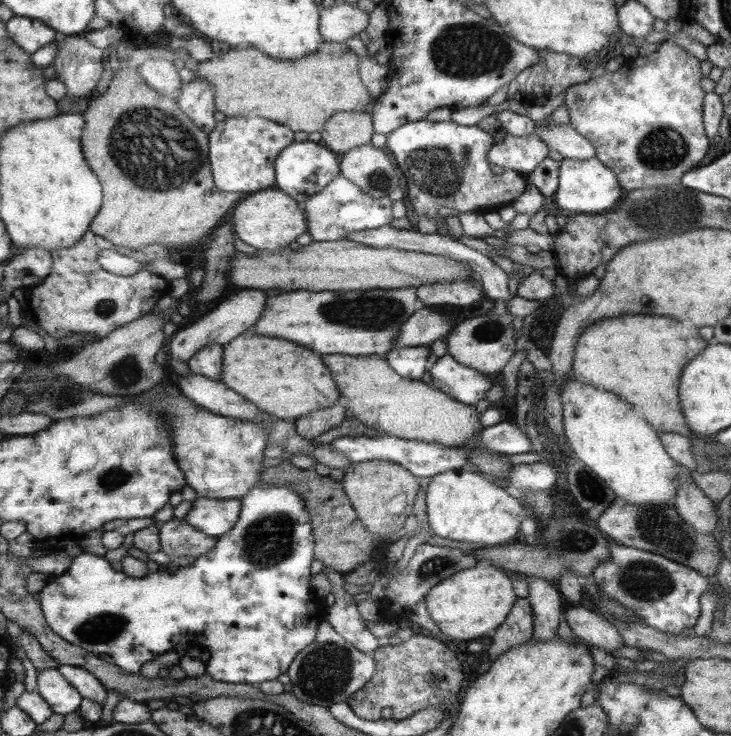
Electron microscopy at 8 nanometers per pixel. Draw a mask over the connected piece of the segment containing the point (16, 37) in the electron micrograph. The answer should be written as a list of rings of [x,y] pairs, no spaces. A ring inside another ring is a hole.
[[[14,15],[6,23],[7,31],[10,33],[12,40],[29,53],[36,52],[39,48],[54,43],[59,35],[51,25],[27,16]]]

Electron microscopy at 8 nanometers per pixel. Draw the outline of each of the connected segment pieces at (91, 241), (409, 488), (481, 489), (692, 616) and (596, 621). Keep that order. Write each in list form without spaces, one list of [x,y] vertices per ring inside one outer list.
[[[91,230],[74,246],[50,252],[53,258],[50,274],[42,282],[27,288],[28,308],[25,310],[30,310],[39,326],[59,342],[73,334],[92,334],[89,342],[100,341],[123,324],[132,323],[144,314],[150,314],[158,298],[168,292],[168,282],[157,274],[144,272],[118,276],[104,270],[98,260],[101,250],[119,252],[143,262],[144,265],[154,258],[170,256],[170,250],[160,244],[146,246],[144,250],[130,250],[112,244],[111,240],[106,240]]]
[[[390,460],[354,463],[344,473],[341,484],[358,511],[359,519],[366,524],[372,534],[391,534],[402,528],[404,520],[410,516],[414,508],[414,498],[420,492],[420,484],[415,474]]]
[[[468,468],[434,476],[426,488],[426,514],[431,530],[442,538],[476,542],[485,547],[504,545],[520,530],[526,507],[519,497]]]
[[[609,538],[609,557],[594,570],[595,584],[626,608],[631,608],[642,623],[666,634],[679,634],[700,618],[700,596],[710,586],[707,576],[690,565],[680,564],[660,553],[629,547]]]
[[[580,604],[567,605],[563,614],[572,632],[589,645],[609,654],[612,650],[626,645],[612,623]]]

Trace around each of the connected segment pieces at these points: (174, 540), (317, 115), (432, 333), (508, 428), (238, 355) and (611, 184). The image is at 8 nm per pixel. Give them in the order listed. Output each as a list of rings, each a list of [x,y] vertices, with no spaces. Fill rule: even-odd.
[[[174,517],[159,528],[161,550],[172,558],[182,556],[198,558],[208,554],[218,542],[217,537],[202,532],[185,519]]]
[[[324,42],[318,51],[304,55],[300,60],[276,60],[268,53],[253,48],[231,48],[224,54],[215,55],[206,62],[199,62],[195,79],[207,80],[215,89],[215,105],[226,117],[262,116],[292,128],[294,132],[322,132],[332,114],[340,112],[370,111],[373,97],[362,83],[359,71],[360,59],[346,43]]]
[[[428,308],[416,311],[399,332],[396,347],[416,347],[417,345],[431,345],[436,340],[442,340],[452,326],[454,318],[446,318],[444,314],[436,314]]]
[[[510,422],[483,427],[475,442],[487,450],[504,455],[530,452],[532,448],[526,432],[523,433],[516,424],[510,424]]]
[[[250,330],[238,336],[234,341],[223,346],[223,373],[221,382],[231,390],[239,392],[248,402],[252,402],[258,410],[272,416],[296,420],[303,415],[311,415],[312,412],[320,411],[338,403],[342,393],[332,377],[331,370],[324,364],[322,356],[304,348],[292,341],[282,340],[275,337],[256,335]]]
[[[564,158],[560,164],[559,185],[550,199],[559,208],[576,213],[598,214],[611,211],[622,202],[626,190],[619,183],[618,173],[603,161],[597,158],[590,160]]]

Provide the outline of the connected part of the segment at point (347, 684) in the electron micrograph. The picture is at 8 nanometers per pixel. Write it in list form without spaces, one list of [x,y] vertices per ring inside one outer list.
[[[324,620],[319,624],[318,636],[314,643],[300,651],[291,663],[287,674],[291,678],[289,691],[302,702],[328,708],[336,702],[345,702],[351,694],[360,690],[372,678],[375,660],[370,653],[360,652],[348,644]]]

